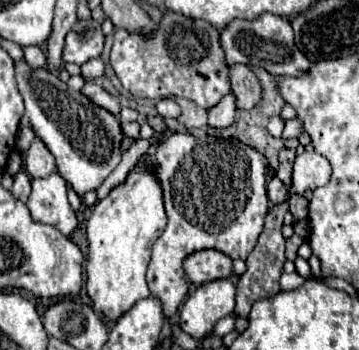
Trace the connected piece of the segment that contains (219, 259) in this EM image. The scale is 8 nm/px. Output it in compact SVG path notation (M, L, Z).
M199 250L189 254L183 260L183 272L187 282L199 286L211 280L219 278L229 278L231 274L231 258L227 258L219 250Z

